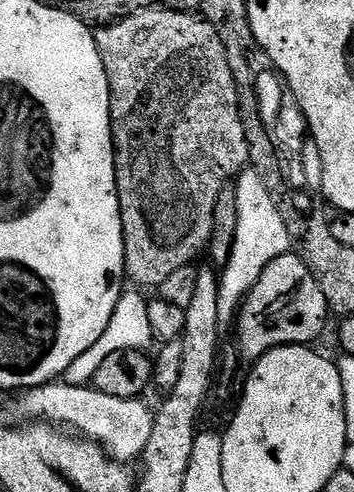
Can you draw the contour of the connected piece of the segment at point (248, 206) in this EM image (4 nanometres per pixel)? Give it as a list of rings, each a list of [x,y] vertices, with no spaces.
[[[247,169],[238,176],[233,186],[236,193],[239,221],[236,226],[235,243],[232,245],[230,260],[220,271],[218,316],[223,329],[229,328],[235,322],[236,312],[256,285],[256,281],[260,281],[260,273],[264,273],[264,269],[272,260],[278,259],[291,250],[284,217],[280,217],[280,209],[276,209],[268,189],[264,189],[264,181],[260,181],[260,173],[256,173],[253,169]]]

